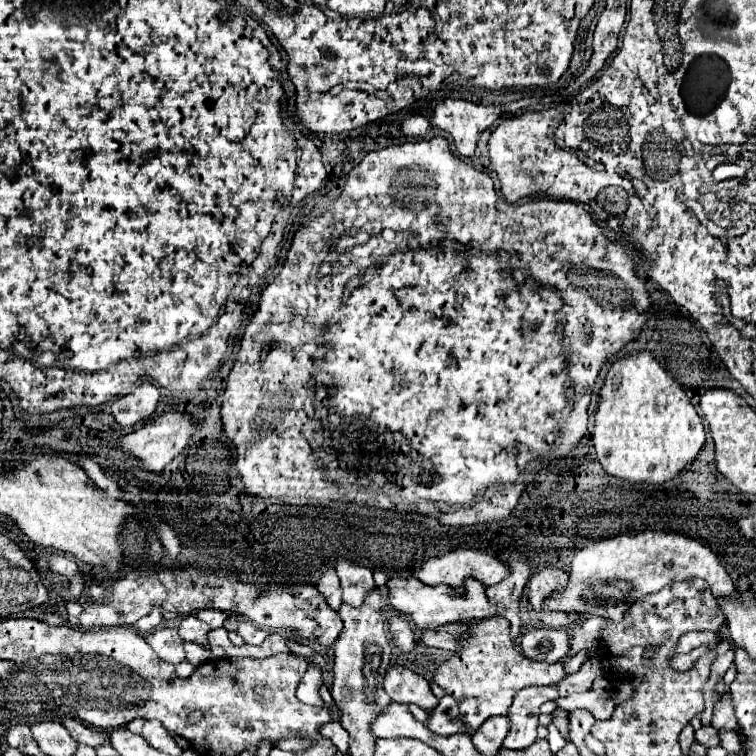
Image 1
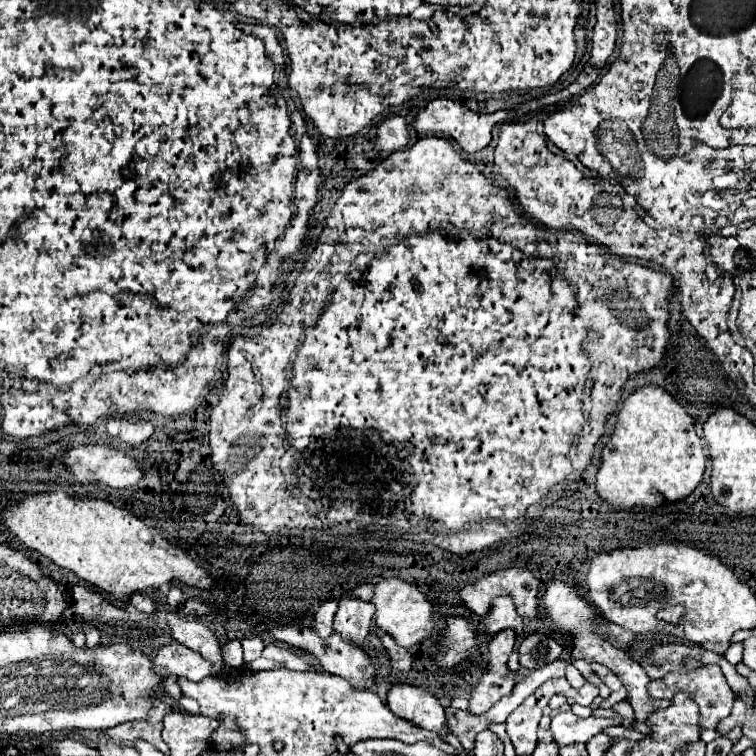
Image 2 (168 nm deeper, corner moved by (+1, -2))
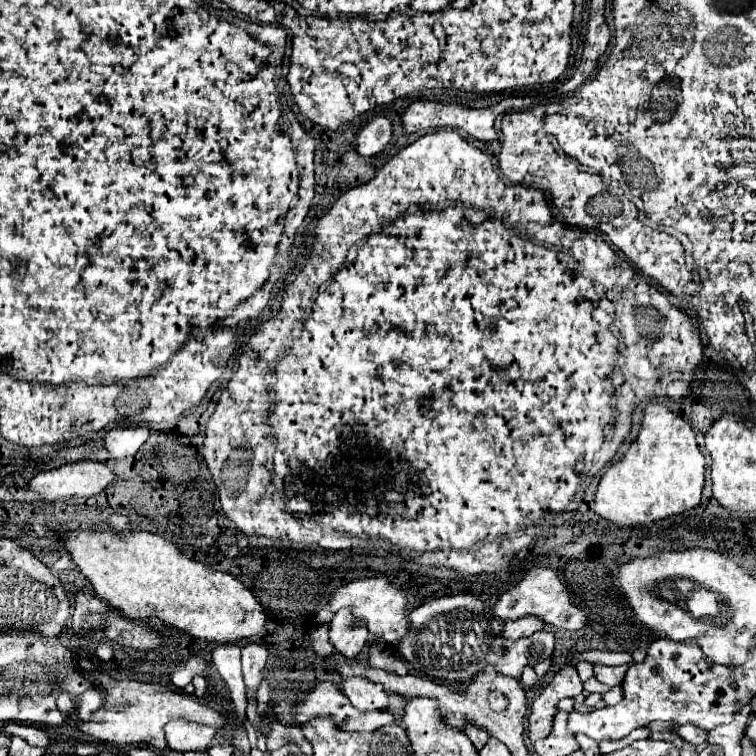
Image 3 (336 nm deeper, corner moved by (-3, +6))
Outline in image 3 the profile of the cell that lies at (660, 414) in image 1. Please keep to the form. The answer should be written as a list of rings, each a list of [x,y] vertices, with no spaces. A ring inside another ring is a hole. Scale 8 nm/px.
[[[648,404],[636,440],[624,458],[600,478],[592,510],[618,526],[642,526],[670,514],[680,514],[700,502],[706,458],[700,452],[690,420],[662,404]]]

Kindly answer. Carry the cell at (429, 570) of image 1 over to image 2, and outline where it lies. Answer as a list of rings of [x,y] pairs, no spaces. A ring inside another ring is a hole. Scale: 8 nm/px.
[[[506,568],[476,580],[476,584],[464,586],[460,590],[460,598],[464,600],[466,608],[470,608],[474,614],[484,618],[490,612],[494,598],[510,596],[516,604],[516,612],[522,618],[536,618],[538,590],[540,590],[540,582],[534,578],[530,570]]]

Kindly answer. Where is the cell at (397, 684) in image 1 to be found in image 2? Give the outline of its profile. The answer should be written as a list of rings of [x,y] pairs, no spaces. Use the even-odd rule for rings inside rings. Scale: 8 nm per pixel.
[[[394,682],[388,692],[388,708],[418,728],[436,732],[440,736],[450,734],[444,718],[444,708],[438,704],[434,694],[418,686]]]

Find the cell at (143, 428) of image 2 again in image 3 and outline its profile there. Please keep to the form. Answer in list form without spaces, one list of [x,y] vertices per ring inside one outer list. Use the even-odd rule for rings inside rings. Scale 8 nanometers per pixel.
[[[128,426],[128,428],[110,428],[106,434],[106,448],[110,450],[112,458],[128,458],[134,456],[140,446],[148,440],[150,430],[144,426]]]

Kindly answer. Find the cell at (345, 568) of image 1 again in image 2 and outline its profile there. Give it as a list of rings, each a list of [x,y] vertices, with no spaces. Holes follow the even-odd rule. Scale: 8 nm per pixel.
[[[342,598],[334,616],[334,632],[352,642],[364,646],[370,636],[370,622],[374,618],[374,606],[358,598]]]

